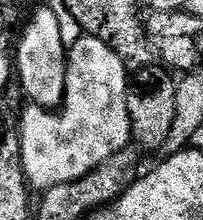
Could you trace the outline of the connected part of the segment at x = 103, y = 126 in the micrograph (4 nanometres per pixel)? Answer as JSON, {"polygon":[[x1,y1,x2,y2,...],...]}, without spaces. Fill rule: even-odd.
{"polygon":[[83,34,67,53,67,85,59,117,51,124,55,157,39,156,40,109,27,106,17,120,23,175,32,189,46,190,60,181,76,180,89,174,101,162,113,158,132,143,131,123,127,109,129,87,128,65,101,38],[55,172,59,176,55,176],[35,187,35,188,34,188]]}

